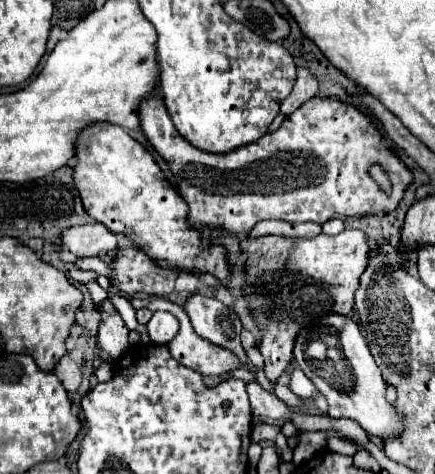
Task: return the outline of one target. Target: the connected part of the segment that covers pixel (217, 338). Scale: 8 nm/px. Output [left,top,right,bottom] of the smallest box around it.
[184,295,252,383]

